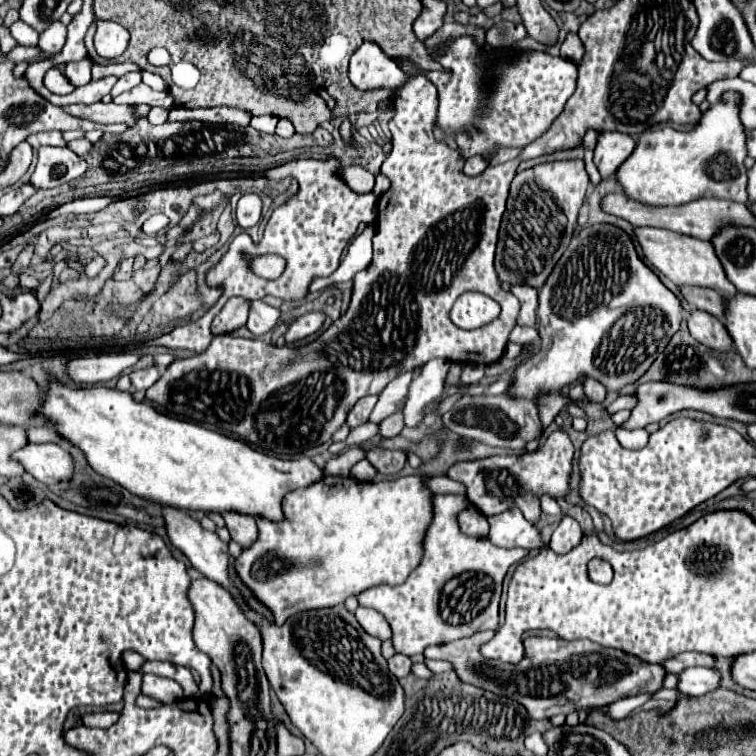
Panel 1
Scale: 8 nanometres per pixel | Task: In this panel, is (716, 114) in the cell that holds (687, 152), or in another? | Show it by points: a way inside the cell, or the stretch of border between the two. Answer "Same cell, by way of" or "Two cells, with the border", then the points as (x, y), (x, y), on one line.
Same cell, by way of (710, 138)

